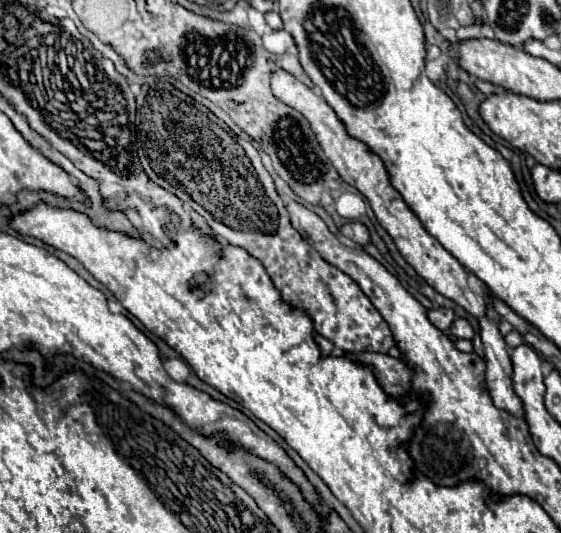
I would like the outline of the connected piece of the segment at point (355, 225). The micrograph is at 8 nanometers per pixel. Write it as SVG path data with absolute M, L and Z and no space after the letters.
M353 221L353 223L343 225L339 231L341 231L341 235L353 239L353 241L359 243L359 245L367 245L367 243L369 243L369 231L367 231L367 227L365 227L363 223L359 223L359 221Z

